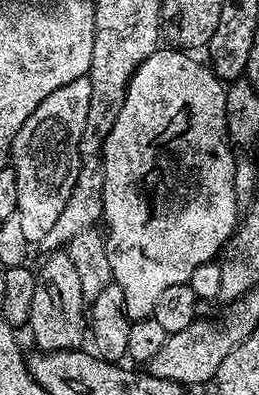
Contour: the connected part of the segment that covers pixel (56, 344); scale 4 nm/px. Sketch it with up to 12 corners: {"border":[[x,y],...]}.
{"border":[[50,252],[35,277],[29,332],[40,351],[89,335],[77,268]]}

